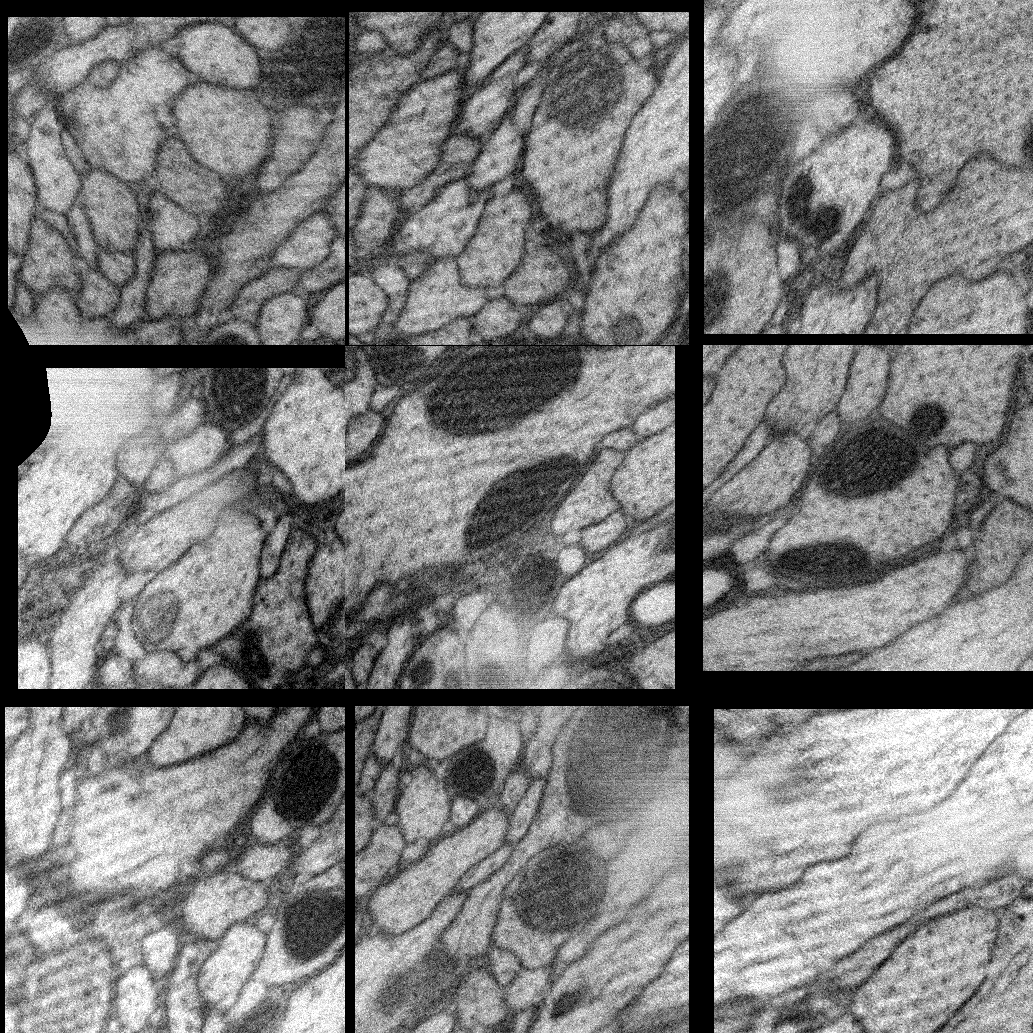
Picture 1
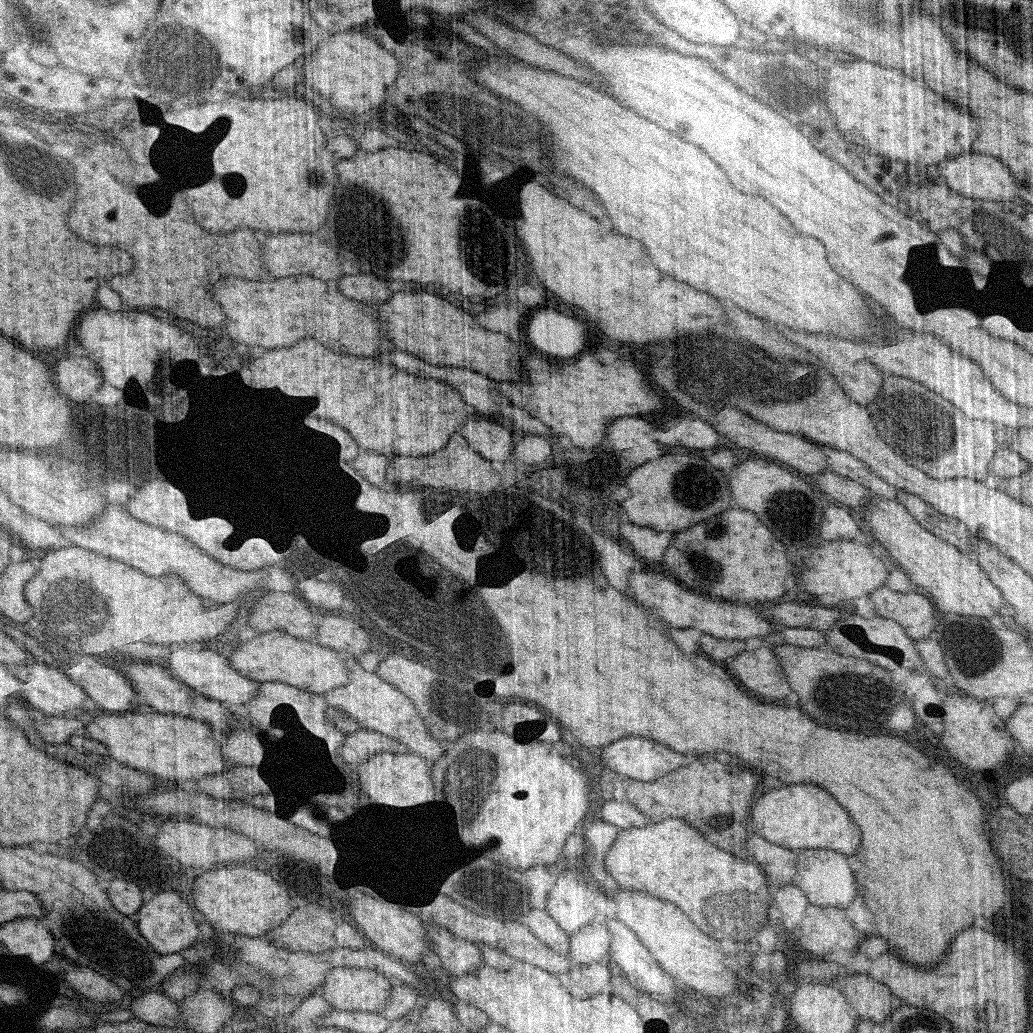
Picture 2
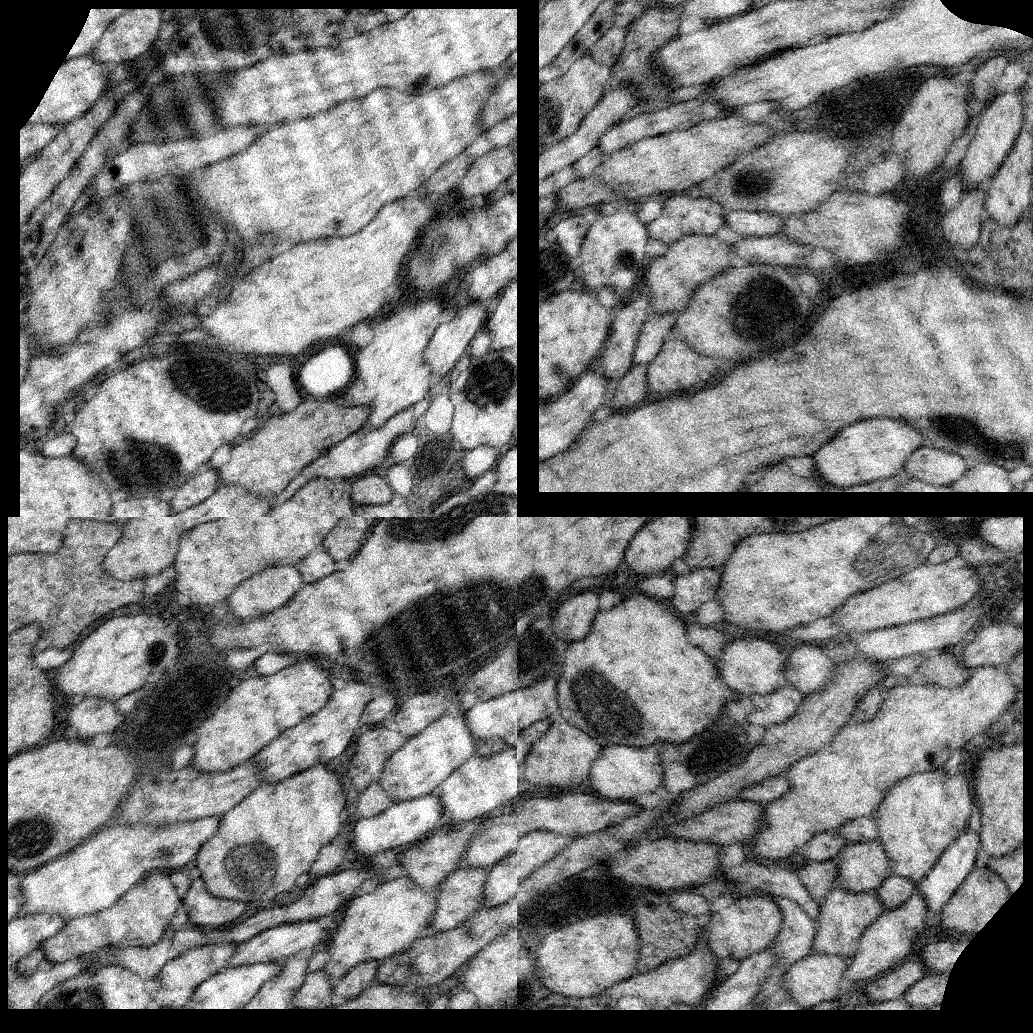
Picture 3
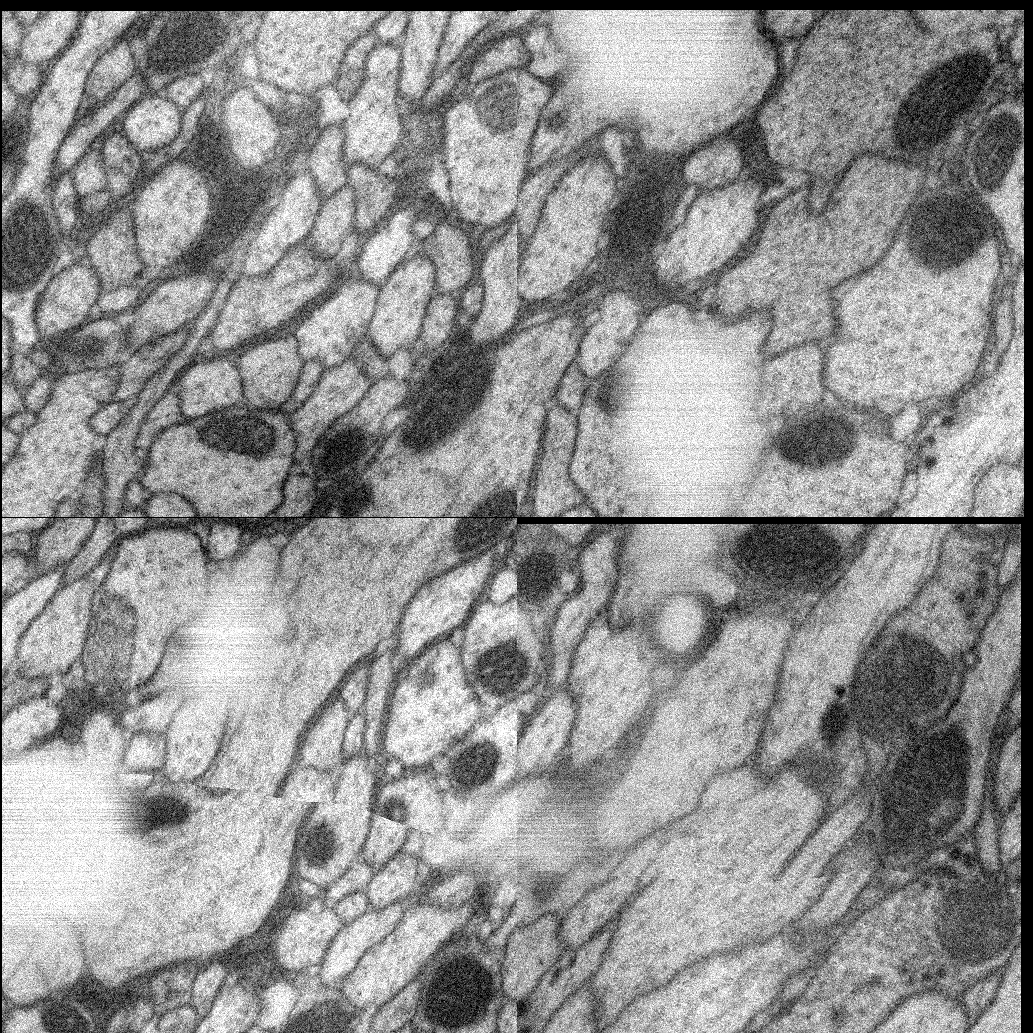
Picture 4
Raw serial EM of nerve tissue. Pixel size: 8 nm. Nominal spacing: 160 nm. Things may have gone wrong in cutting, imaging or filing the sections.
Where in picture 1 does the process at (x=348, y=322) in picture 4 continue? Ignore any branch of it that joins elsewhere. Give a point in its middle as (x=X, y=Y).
(x=439, y=232)

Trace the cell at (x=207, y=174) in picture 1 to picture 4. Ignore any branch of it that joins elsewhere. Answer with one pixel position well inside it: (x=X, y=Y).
(x=111, y=248)

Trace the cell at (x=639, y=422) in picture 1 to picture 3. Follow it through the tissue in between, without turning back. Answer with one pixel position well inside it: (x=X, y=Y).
(x=258, y=596)

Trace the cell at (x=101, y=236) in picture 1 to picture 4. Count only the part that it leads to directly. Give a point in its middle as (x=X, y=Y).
(x=64, y=308)

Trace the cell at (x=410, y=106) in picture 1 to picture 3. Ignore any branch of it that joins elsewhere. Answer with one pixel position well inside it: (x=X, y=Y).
(x=377, y=924)

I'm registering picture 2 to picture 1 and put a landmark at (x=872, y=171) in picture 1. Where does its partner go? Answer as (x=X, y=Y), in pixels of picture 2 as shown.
(x=102, y=325)

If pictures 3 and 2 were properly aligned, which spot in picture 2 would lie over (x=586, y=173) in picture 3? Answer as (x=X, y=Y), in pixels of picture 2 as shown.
(x=894, y=507)

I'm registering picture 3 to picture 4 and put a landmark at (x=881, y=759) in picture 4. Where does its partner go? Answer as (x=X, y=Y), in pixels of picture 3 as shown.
(x=219, y=154)

